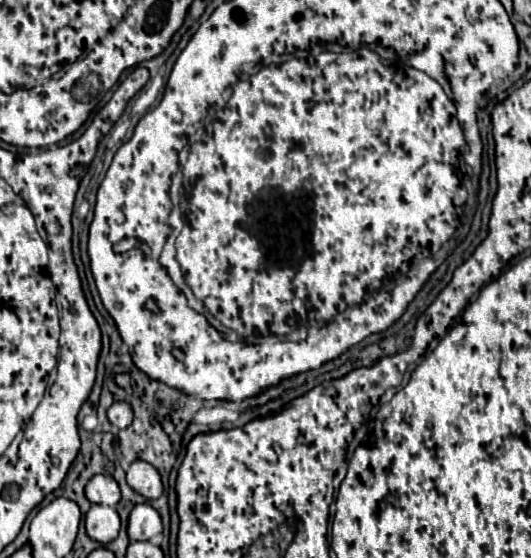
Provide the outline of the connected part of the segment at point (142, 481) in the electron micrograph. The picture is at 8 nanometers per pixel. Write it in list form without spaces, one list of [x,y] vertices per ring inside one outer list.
[[[135,460],[129,470],[127,470],[127,484],[139,492],[145,498],[159,498],[163,494],[163,484],[161,484],[161,476],[159,472],[143,462],[143,460]]]

